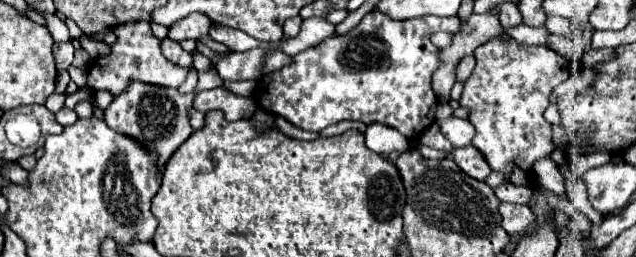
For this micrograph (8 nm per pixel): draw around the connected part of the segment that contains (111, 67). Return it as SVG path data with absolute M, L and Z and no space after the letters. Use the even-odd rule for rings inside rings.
M148 21L124 23L120 27L114 27L114 33L118 35L118 41L116 45L112 45L110 55L94 59L92 67L88 69L88 85L92 89L108 89L112 95L120 95L130 79L164 87L180 87L186 81L190 69L180 69L180 65L172 65L172 61L162 55L160 39L152 35Z

